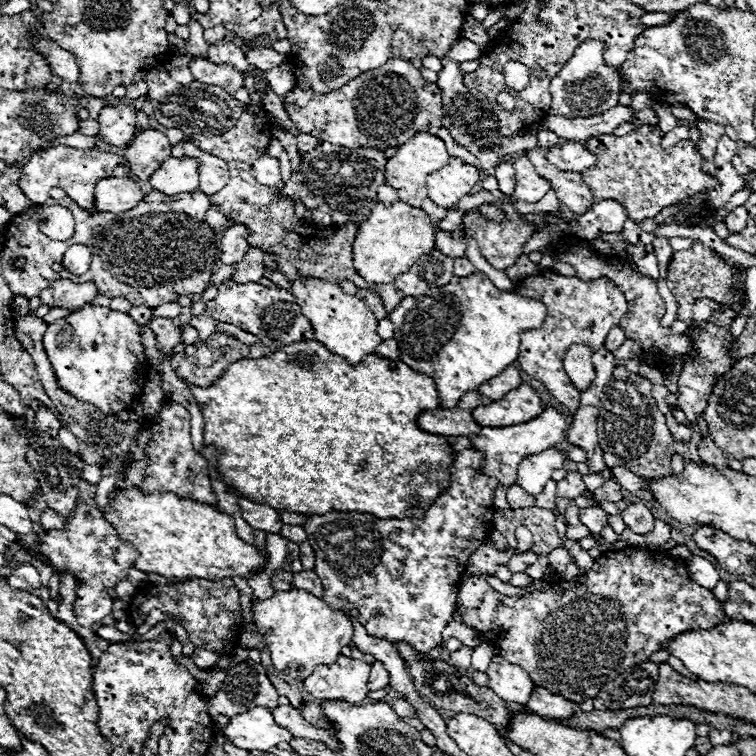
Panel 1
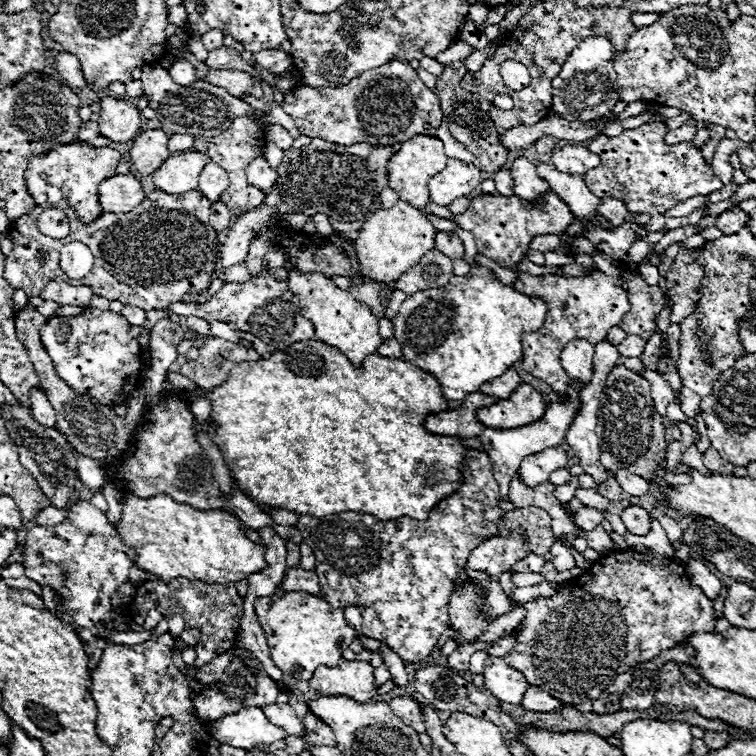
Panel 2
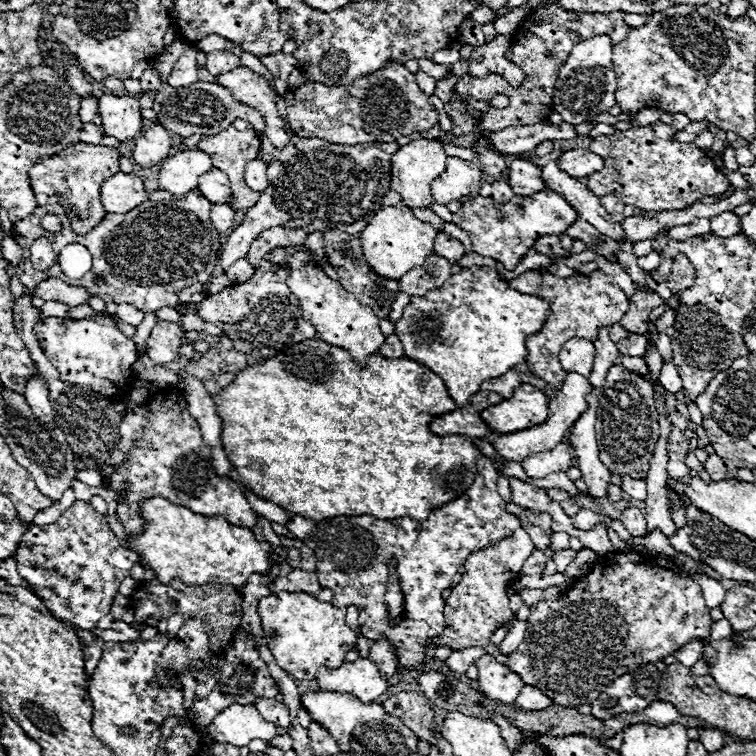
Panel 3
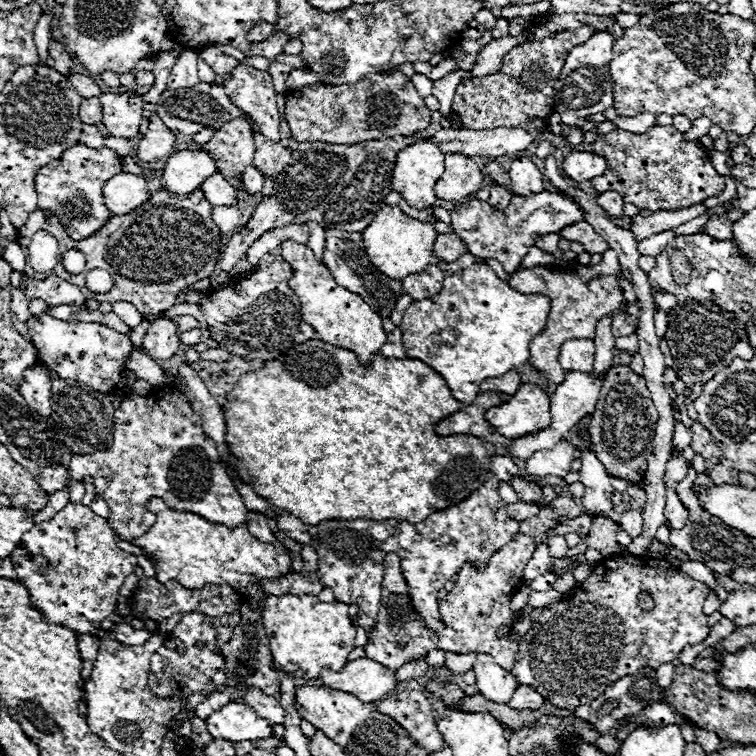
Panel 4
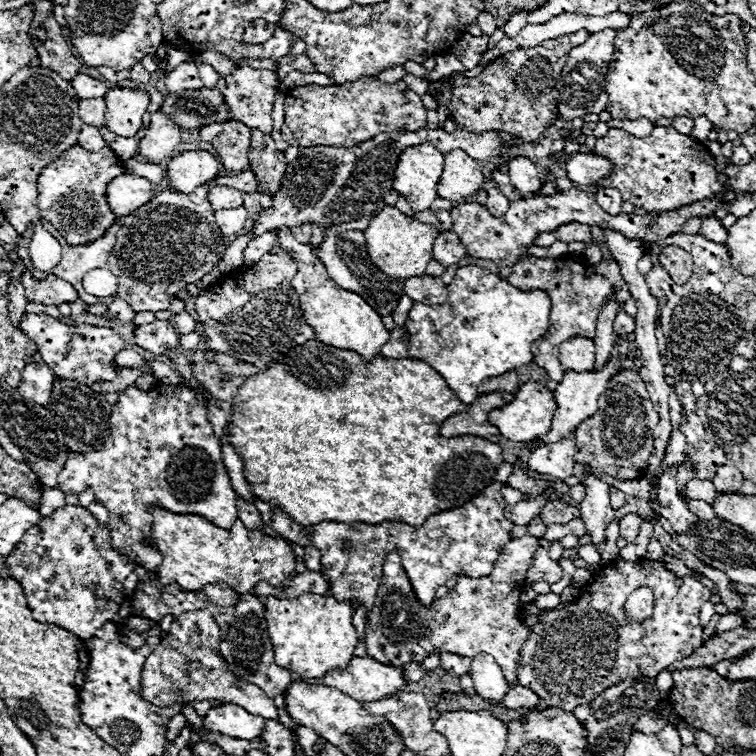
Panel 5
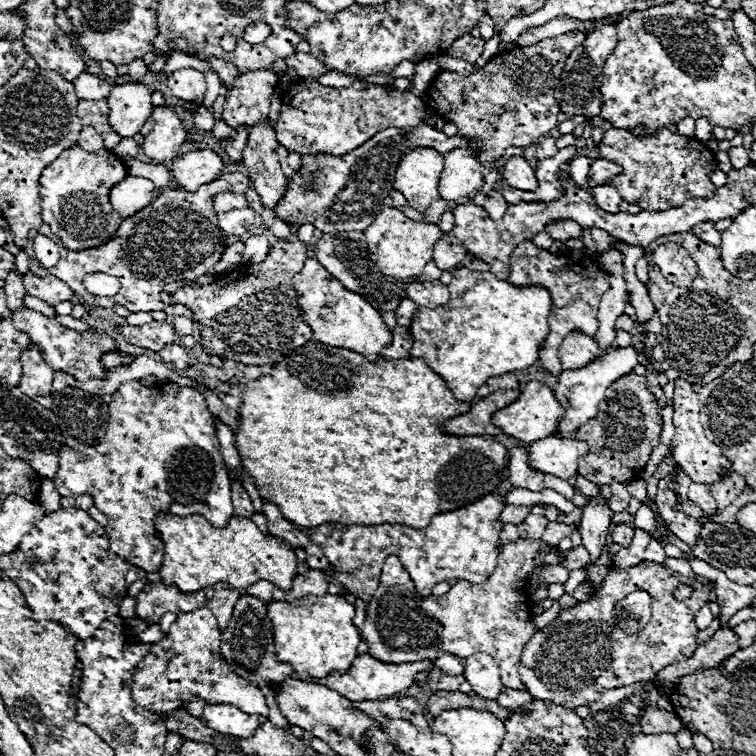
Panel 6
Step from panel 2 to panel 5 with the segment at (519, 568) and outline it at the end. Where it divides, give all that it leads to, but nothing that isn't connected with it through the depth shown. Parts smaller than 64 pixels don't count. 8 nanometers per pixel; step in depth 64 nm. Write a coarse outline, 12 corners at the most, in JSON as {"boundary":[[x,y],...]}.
{"boundary":[[548,542],[532,558],[526,582],[546,580],[554,584],[562,578],[562,568],[548,556]]}

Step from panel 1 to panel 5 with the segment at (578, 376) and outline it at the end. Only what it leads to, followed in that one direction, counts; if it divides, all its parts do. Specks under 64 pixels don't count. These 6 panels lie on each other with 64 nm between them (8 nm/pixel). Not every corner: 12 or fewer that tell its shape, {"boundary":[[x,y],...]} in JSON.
{"boundary":[[570,338],[560,346],[564,370],[594,366],[594,342]]}

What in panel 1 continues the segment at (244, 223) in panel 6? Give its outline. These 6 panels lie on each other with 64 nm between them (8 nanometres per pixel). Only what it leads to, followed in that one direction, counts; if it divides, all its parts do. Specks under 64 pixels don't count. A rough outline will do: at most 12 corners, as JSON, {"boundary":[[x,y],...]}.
{"boundary":[[210,206],[206,224],[214,230],[226,230],[230,220],[220,206]]}

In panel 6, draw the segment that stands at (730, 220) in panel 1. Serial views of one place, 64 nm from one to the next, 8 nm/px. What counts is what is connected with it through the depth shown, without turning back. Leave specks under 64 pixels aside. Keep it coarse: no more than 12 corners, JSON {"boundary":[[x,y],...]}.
{"boundary":[[700,222],[690,232],[700,240],[720,246],[714,222]]}

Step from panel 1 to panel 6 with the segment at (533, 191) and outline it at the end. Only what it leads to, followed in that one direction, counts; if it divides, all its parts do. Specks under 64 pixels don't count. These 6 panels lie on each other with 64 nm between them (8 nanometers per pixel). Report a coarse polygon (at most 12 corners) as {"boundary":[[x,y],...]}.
{"boundary":[[512,156],[502,178],[516,190],[536,190],[534,168],[522,156]]}

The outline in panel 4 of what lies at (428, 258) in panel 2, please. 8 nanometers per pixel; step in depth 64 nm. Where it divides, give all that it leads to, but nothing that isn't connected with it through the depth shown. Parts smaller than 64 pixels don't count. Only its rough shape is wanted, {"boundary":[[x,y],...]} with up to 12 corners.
{"boundary":[[438,262],[402,278],[402,290],[414,300],[442,290],[444,272]]}

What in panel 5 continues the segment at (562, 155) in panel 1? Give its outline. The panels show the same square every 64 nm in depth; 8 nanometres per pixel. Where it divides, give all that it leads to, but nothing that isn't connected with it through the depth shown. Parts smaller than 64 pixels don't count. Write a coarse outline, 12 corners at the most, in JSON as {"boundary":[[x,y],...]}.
{"boundary":[[572,154],[566,162],[574,184],[596,184],[612,164],[596,154]]}

